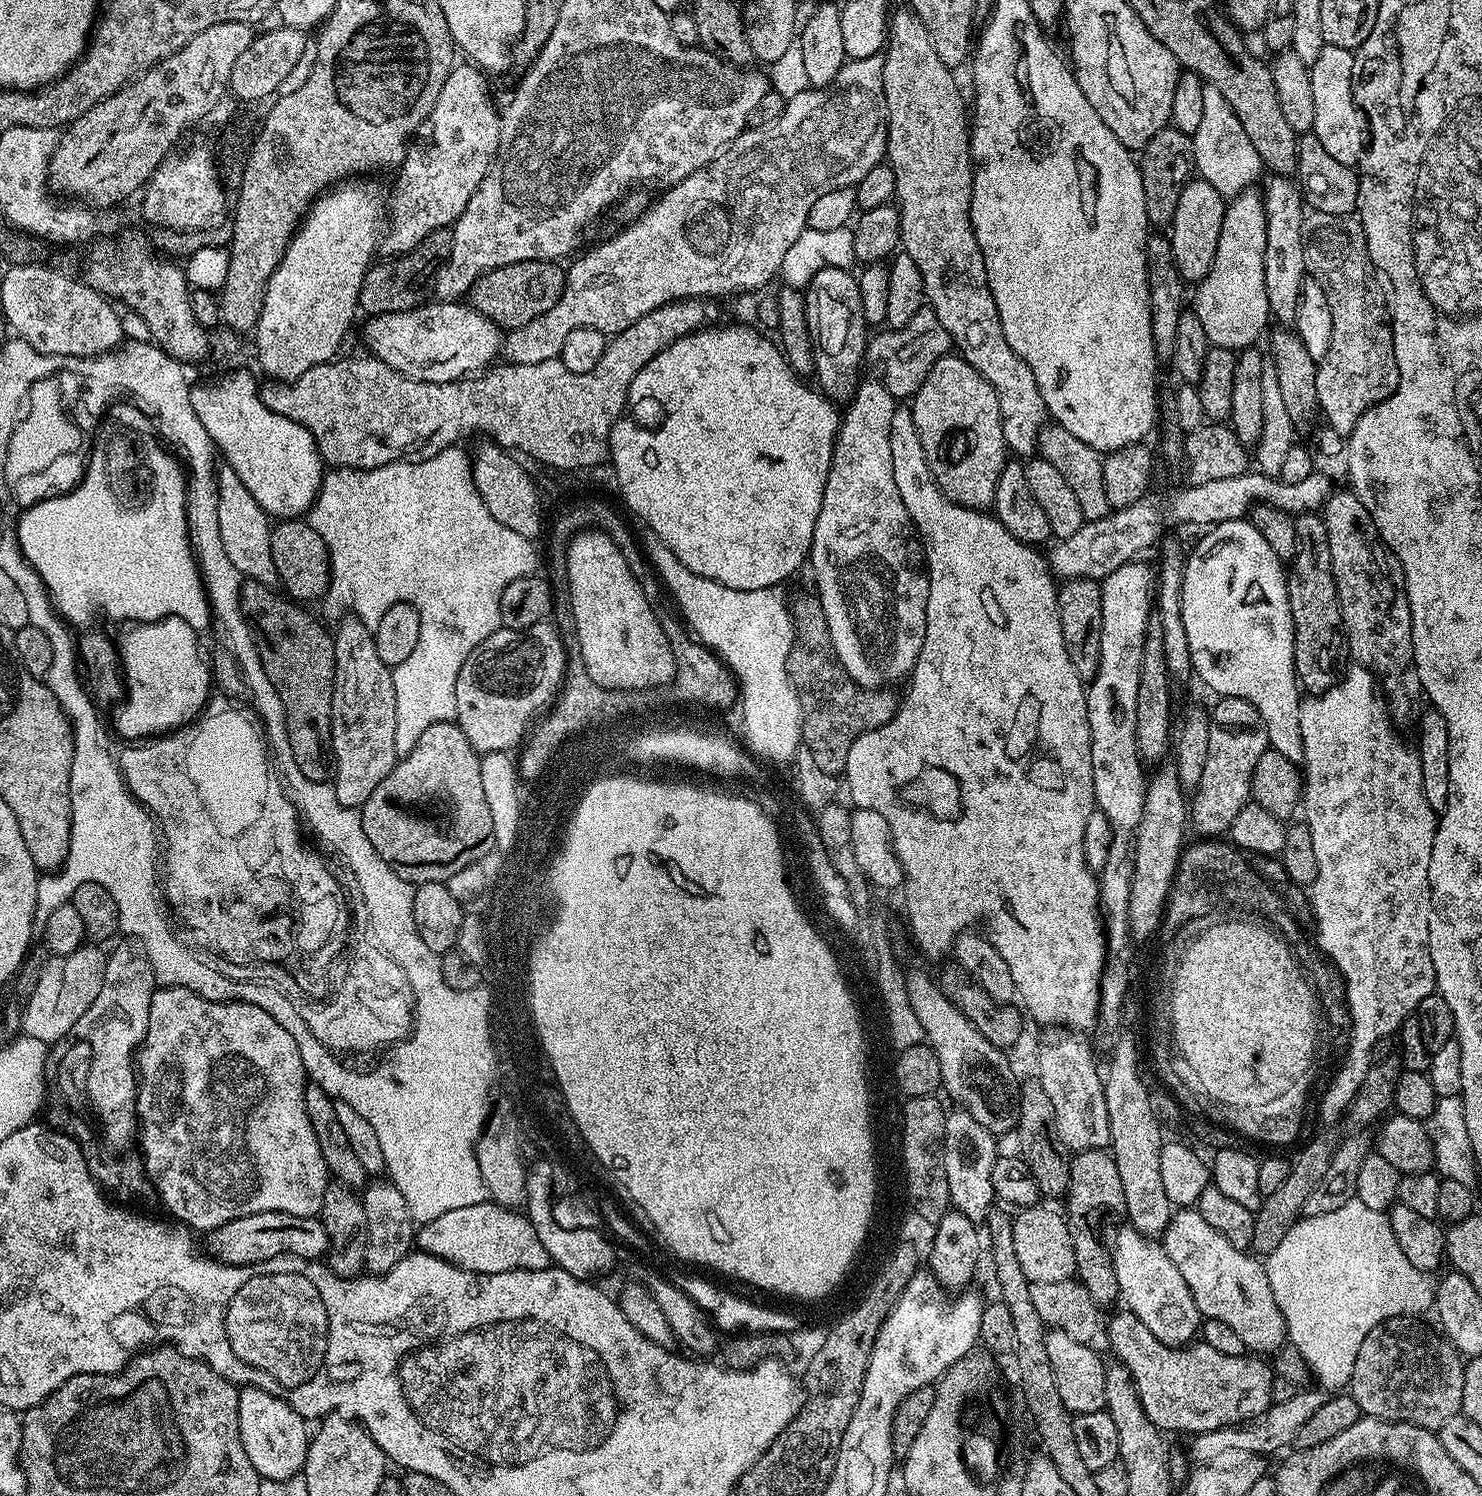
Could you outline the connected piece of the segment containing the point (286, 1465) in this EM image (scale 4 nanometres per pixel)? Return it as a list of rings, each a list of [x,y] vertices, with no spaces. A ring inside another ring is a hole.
[[[241,1387],[238,1426],[246,1458],[250,1458],[250,1466],[254,1466],[261,1478],[282,1480],[303,1473],[310,1428],[307,1428],[309,1425],[305,1417],[300,1416],[298,1410],[294,1410],[294,1406],[261,1388]]]

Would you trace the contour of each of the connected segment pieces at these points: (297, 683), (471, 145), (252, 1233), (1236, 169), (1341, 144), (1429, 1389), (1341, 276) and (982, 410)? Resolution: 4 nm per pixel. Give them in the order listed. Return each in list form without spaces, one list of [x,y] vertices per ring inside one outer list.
[[[244,580],[241,583],[240,612],[256,644],[256,653],[260,655],[266,678],[270,678],[284,707],[284,725],[290,742],[290,750],[294,754],[294,762],[307,780],[322,784],[334,772],[332,759],[332,695],[334,694],[334,670],[336,669],[334,666],[334,636],[329,629],[327,632],[304,608],[307,607],[303,603],[289,598],[275,587],[253,580]]]
[[[471,62],[457,63],[450,70],[438,94],[438,102],[434,102],[434,110],[424,119],[418,139],[409,147],[395,173],[396,185],[386,204],[386,227],[378,245],[381,257],[406,254],[414,250],[426,234],[451,228],[462,210],[466,210],[466,202],[470,202],[478,186],[482,186],[482,178],[486,178],[496,159],[500,141],[500,112],[488,93],[487,79],[489,77]]]
[[[263,1212],[262,1214],[250,1214],[246,1218],[234,1218],[234,1222],[226,1222],[222,1226],[212,1229],[207,1233],[207,1255],[221,1264],[253,1264],[279,1256],[297,1256],[303,1260],[320,1260],[329,1251],[326,1226],[315,1216],[299,1216],[298,1214],[286,1214],[285,1212]]]
[[[1204,84],[1199,89],[1203,95],[1202,122],[1196,133],[1192,134],[1192,163],[1199,179],[1210,182],[1214,190],[1225,198],[1236,198],[1239,192],[1244,192],[1256,179],[1261,179],[1262,163],[1257,150],[1246,136],[1238,114],[1226,102],[1221,91],[1212,84]]]
[[[1324,44],[1321,52],[1317,54],[1316,61],[1310,64],[1310,85],[1314,94],[1314,122],[1311,131],[1322,142],[1322,146],[1327,150],[1337,162],[1343,164],[1359,165],[1360,157],[1364,155],[1366,147],[1366,121],[1356,106],[1354,99],[1354,77],[1352,71],[1356,65],[1356,58],[1353,49],[1342,46],[1330,46]]]
[[[1395,1316],[1383,1320],[1381,1324],[1374,1326],[1374,1330],[1370,1330],[1370,1334],[1366,1334],[1366,1338],[1362,1338],[1358,1358],[1354,1358],[1350,1394],[1365,1416],[1439,1430],[1443,1424],[1450,1422],[1450,1418],[1460,1415],[1465,1361],[1439,1331],[1431,1332],[1420,1322],[1410,1316]]]
[[[1309,211],[1302,222],[1302,254],[1307,275],[1322,286],[1322,294],[1330,302],[1330,350],[1316,366],[1318,408],[1328,419],[1327,427],[1347,437],[1370,406],[1398,390],[1390,296],[1372,265],[1364,231],[1355,215]]]
[[[949,354],[932,363],[922,386],[911,397],[910,407],[928,469],[936,479],[936,487],[955,504],[981,510],[991,509],[998,474],[1002,474],[1006,463],[1006,449],[1002,438],[1002,414],[998,414],[998,398],[990,382],[986,382],[986,378],[982,378],[982,374],[978,374],[978,370],[974,370],[974,366],[970,366],[963,356]]]

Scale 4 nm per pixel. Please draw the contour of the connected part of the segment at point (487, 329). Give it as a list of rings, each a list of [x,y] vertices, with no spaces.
[[[425,302],[419,308],[411,308],[405,312],[368,316],[366,322],[369,334],[367,351],[386,362],[386,366],[394,366],[394,370],[418,382],[463,380],[466,376],[483,372],[502,352],[501,328],[493,320],[474,310],[467,302]]]

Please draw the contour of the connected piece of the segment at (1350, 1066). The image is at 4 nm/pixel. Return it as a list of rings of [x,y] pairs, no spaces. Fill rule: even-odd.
[[[1352,666],[1352,669],[1348,673],[1343,673],[1342,679],[1335,684],[1330,690],[1319,694],[1308,694],[1301,699],[1299,707],[1295,709],[1298,714],[1299,725],[1302,728],[1302,746],[1305,747],[1305,756],[1302,763],[1302,812],[1304,808],[1303,819],[1306,821],[1307,826],[1310,830],[1311,841],[1314,844],[1314,855],[1318,860],[1318,872],[1317,877],[1314,878],[1310,885],[1310,916],[1314,921],[1316,920],[1316,938],[1314,937],[1315,943],[1321,953],[1334,965],[1337,972],[1339,972],[1341,979],[1344,982],[1345,998],[1347,1000],[1347,1008],[1349,1012],[1349,1018],[1351,1020],[1351,1029],[1349,1034],[1349,1048],[1346,1058],[1344,1059],[1344,1065],[1338,1069],[1336,1074],[1332,1077],[1332,1080],[1328,1082],[1327,1087],[1324,1088],[1322,1095],[1318,1100],[1320,1105],[1320,1120],[1324,1124],[1336,1124],[1339,1125],[1344,1119],[1344,1115],[1348,1113],[1348,1107],[1350,1102],[1354,1102],[1354,1094],[1358,1094],[1358,1086],[1362,1086],[1362,1078],[1366,1078],[1366,1070],[1368,1065],[1372,1063],[1371,1060],[1371,1047],[1374,1046],[1374,1042],[1378,1038],[1386,1038],[1387,1036],[1395,1037],[1399,1033],[1400,1028],[1404,1024],[1404,1019],[1410,1015],[1413,1015],[1418,1006],[1418,1002],[1422,1002],[1422,998],[1433,995],[1436,992],[1436,975],[1434,974],[1434,962],[1430,962],[1430,910],[1432,909],[1432,895],[1430,894],[1430,878],[1428,877],[1428,871],[1430,870],[1430,850],[1434,850],[1434,838],[1436,837],[1436,825],[1438,823],[1438,813],[1432,809],[1430,802],[1426,802],[1426,794],[1422,794],[1422,766],[1420,765],[1420,758],[1415,747],[1408,748],[1408,744],[1403,740],[1402,737],[1396,733],[1396,728],[1392,725],[1393,717],[1388,711],[1387,704],[1384,703],[1383,695],[1377,685],[1374,677],[1371,676],[1368,671],[1359,666]]]

